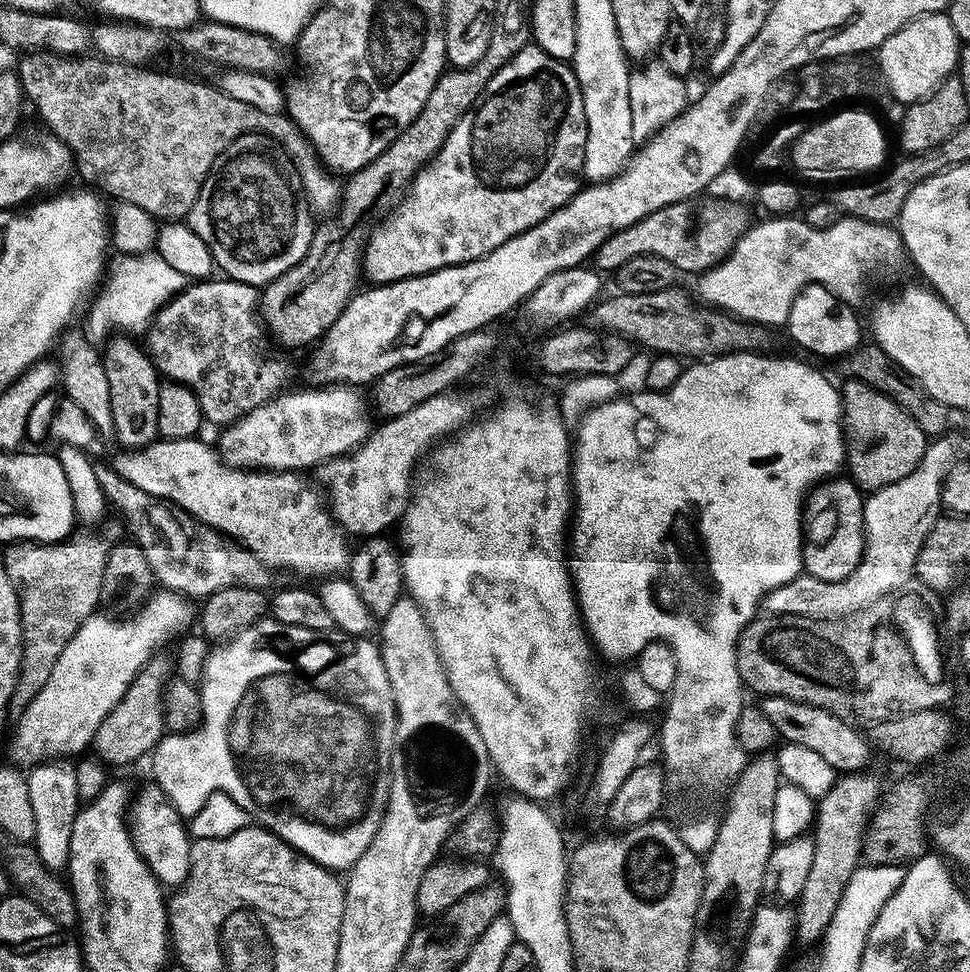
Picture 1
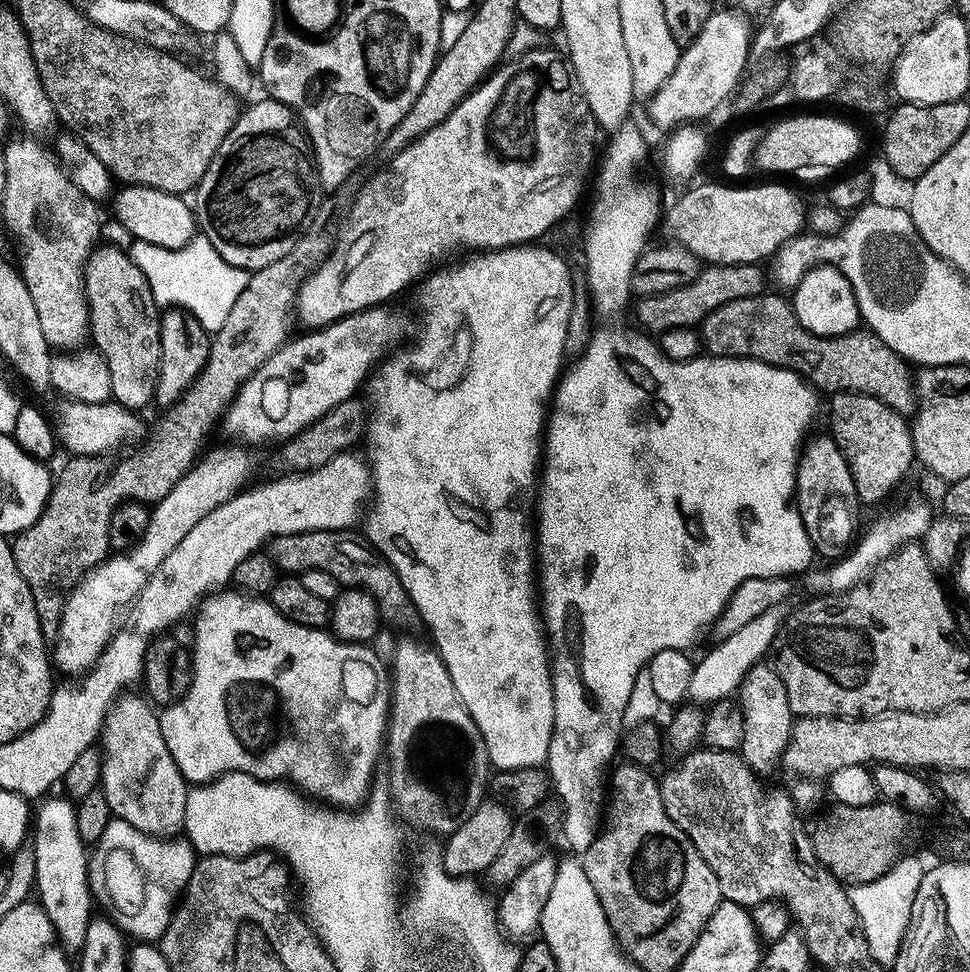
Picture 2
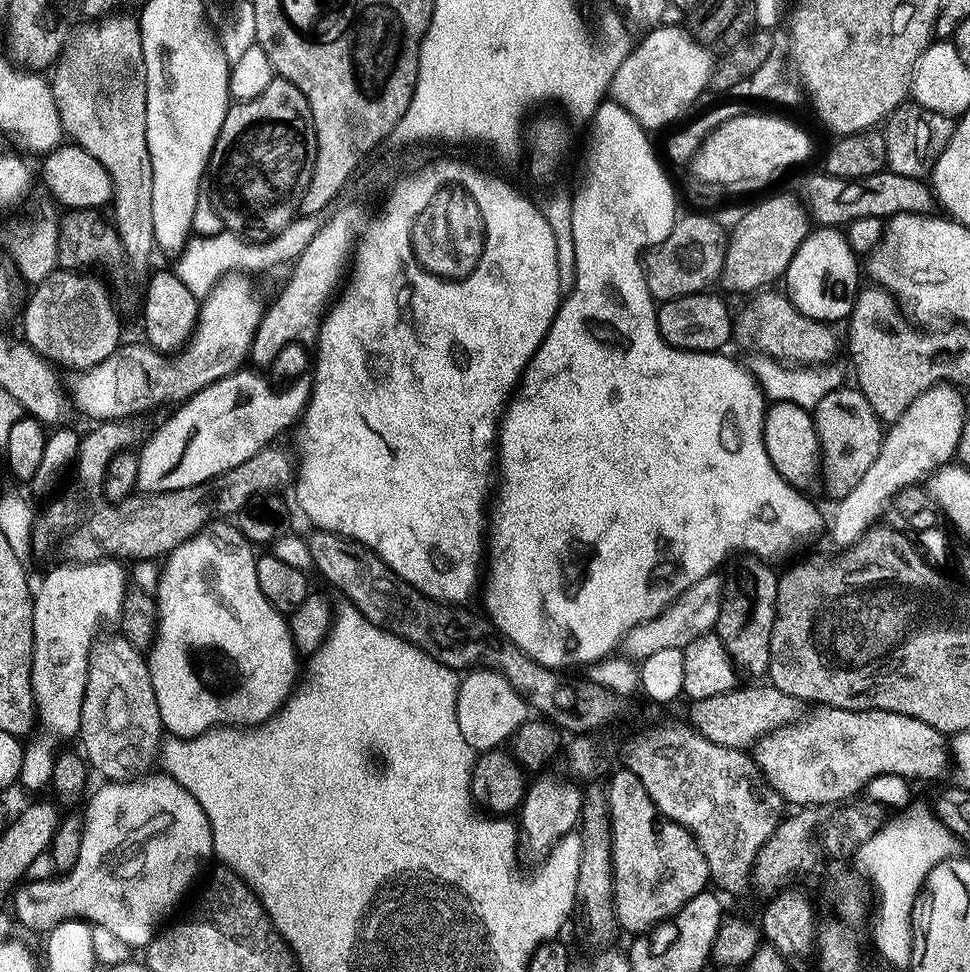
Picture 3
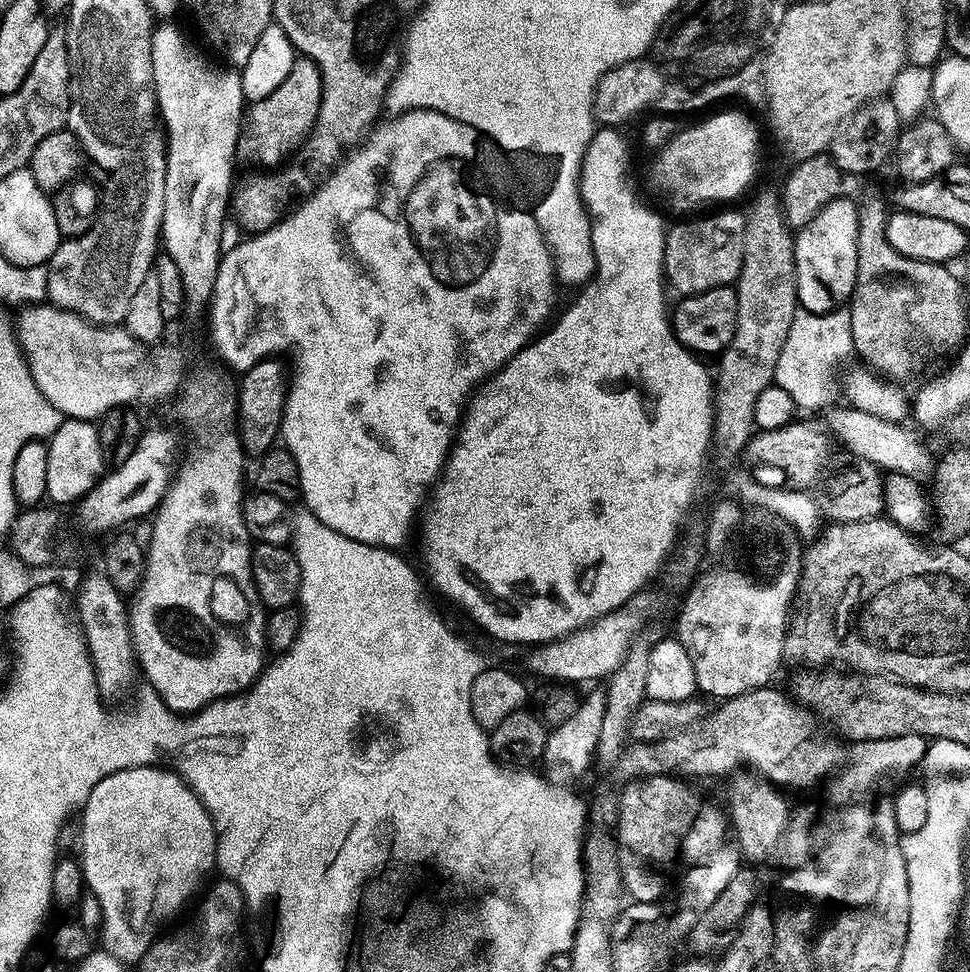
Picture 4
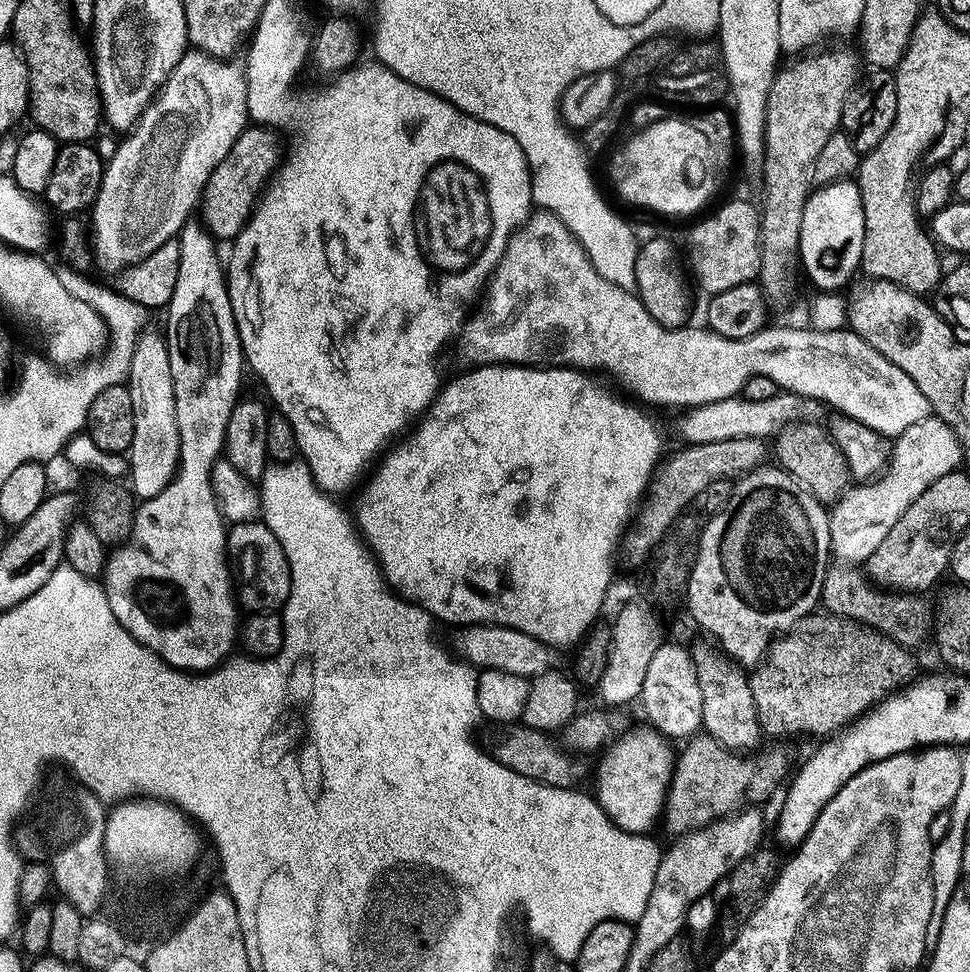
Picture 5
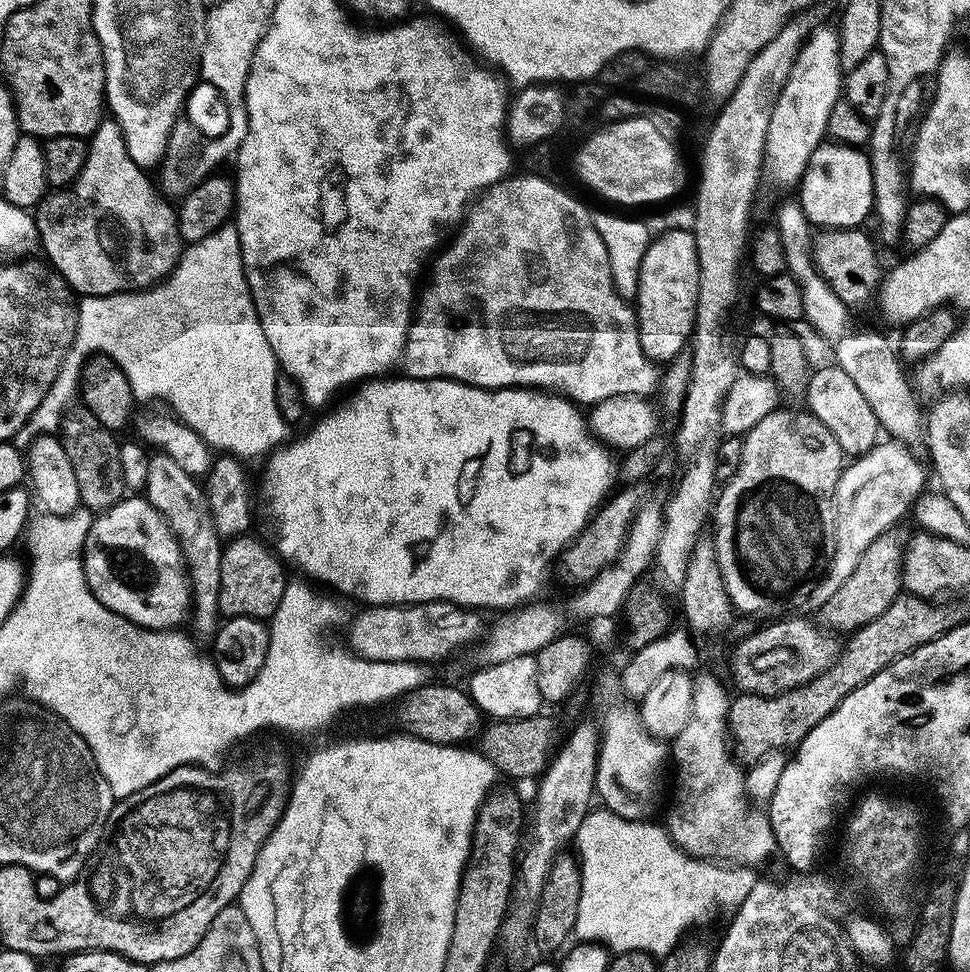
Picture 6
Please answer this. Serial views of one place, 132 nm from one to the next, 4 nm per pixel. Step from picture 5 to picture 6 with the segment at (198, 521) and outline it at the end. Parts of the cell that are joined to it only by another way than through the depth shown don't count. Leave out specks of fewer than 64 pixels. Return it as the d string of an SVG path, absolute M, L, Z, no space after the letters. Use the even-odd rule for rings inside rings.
M129 495L93 519L83 562L94 598L140 628L167 632L189 619L193 595L179 542L159 510L143 495Z

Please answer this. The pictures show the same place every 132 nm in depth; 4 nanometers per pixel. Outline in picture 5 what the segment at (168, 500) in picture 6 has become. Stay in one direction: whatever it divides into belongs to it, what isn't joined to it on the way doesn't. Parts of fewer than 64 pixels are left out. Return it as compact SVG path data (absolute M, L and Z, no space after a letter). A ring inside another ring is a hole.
M146 330L136 339L131 356L131 366L126 378L126 385L132 396L134 409L134 434L131 446L126 455L129 461L128 482L132 494L141 501L156 497L172 481L179 471L180 460L180 431L177 426L177 399L174 398L174 384L170 358L165 337L158 331Z

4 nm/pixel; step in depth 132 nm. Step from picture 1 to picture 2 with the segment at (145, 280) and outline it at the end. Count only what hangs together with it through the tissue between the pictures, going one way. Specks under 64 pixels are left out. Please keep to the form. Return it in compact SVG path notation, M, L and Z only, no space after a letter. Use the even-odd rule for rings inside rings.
M203 234L193 236L190 243L180 248L158 247L141 240L133 241L130 246L129 256L142 270L157 305L188 311L209 334L222 328L238 295L245 289L243 268L230 266Z

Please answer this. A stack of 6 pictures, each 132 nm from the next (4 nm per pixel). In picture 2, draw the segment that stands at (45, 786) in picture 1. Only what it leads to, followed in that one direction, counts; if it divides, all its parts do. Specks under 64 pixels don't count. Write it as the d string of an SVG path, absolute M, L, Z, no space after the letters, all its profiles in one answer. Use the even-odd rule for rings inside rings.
M56 796L53 800L45 799L40 809L34 812L34 827L30 832L30 848L32 844L32 868L36 871L36 892L38 903L56 931L56 939L69 953L79 953L86 942L86 926L94 919L92 912L92 892L88 889L88 856L84 853L86 841L78 826L77 805L71 799Z

